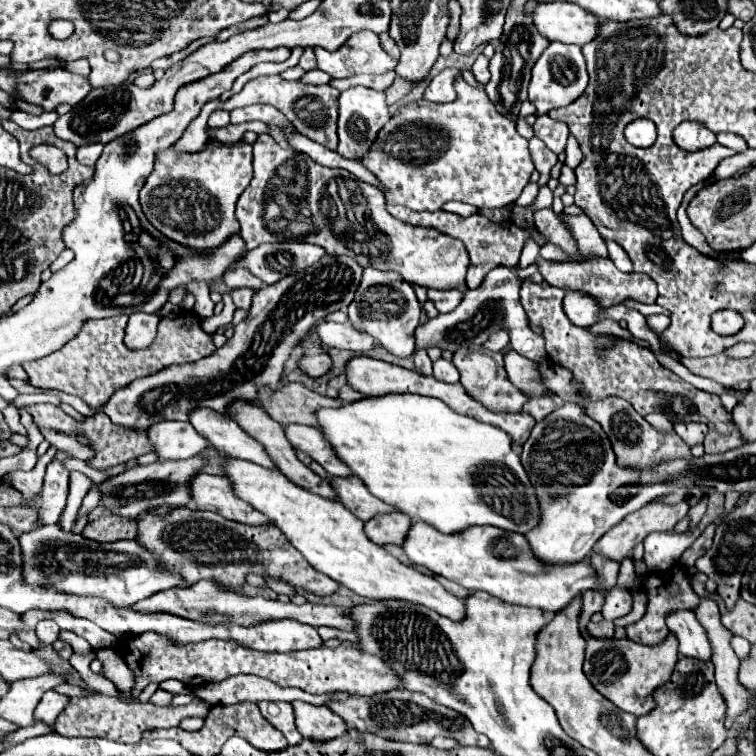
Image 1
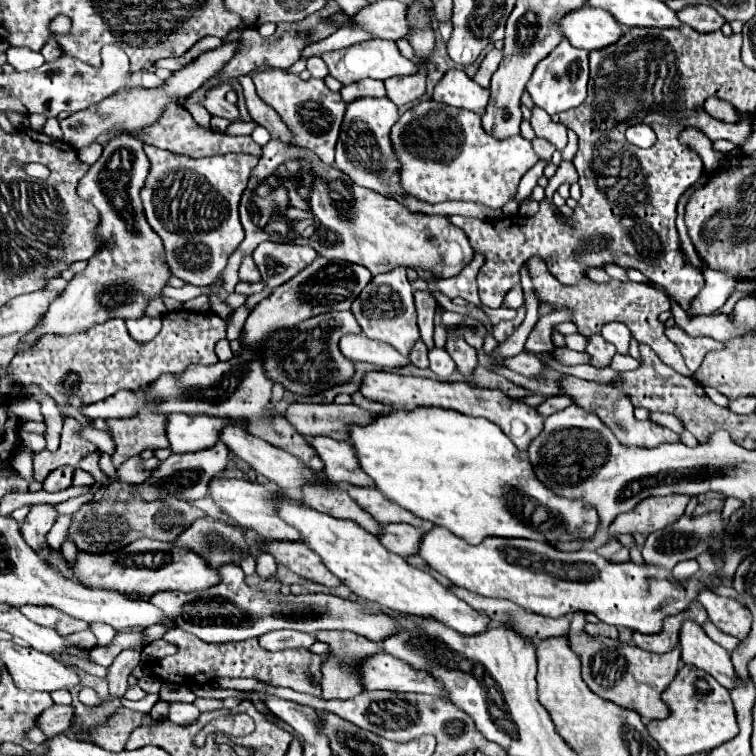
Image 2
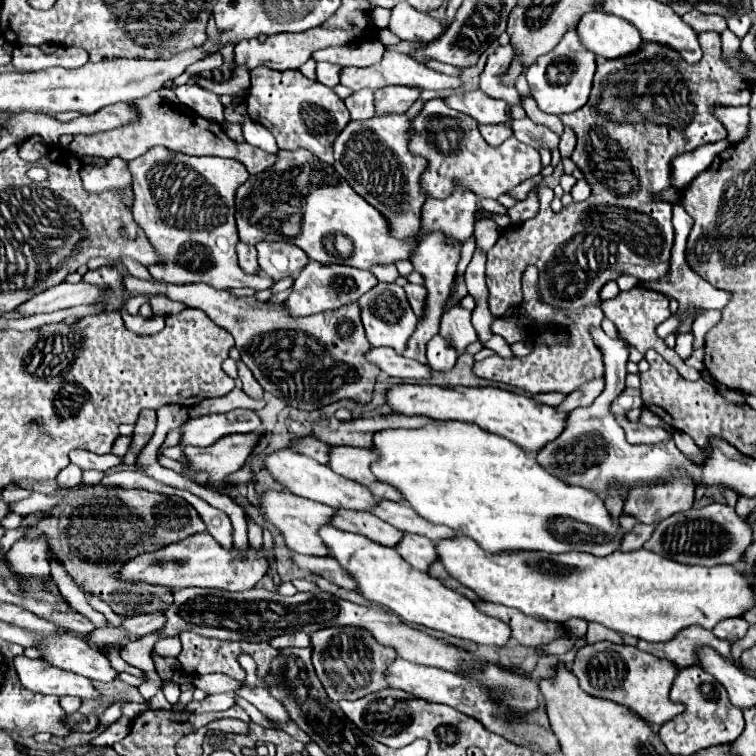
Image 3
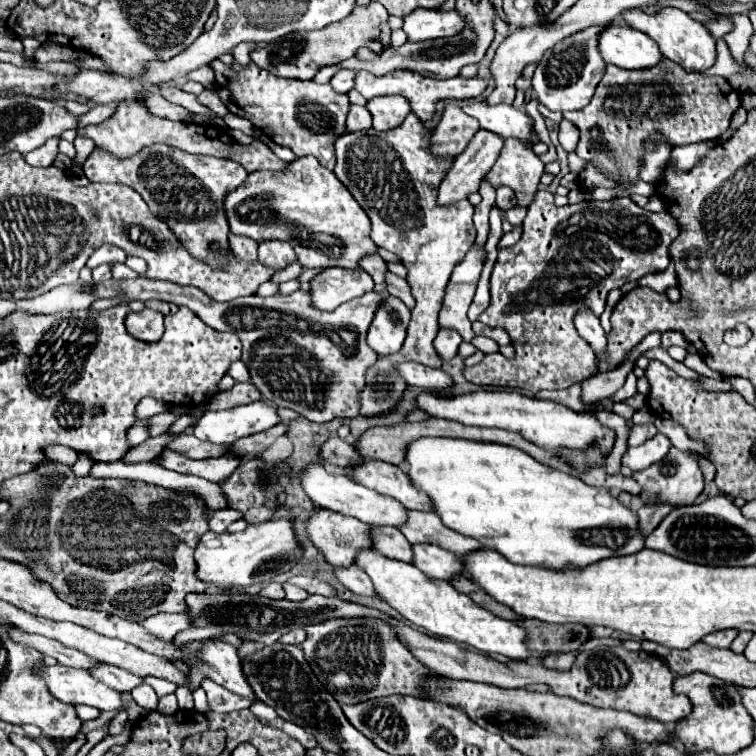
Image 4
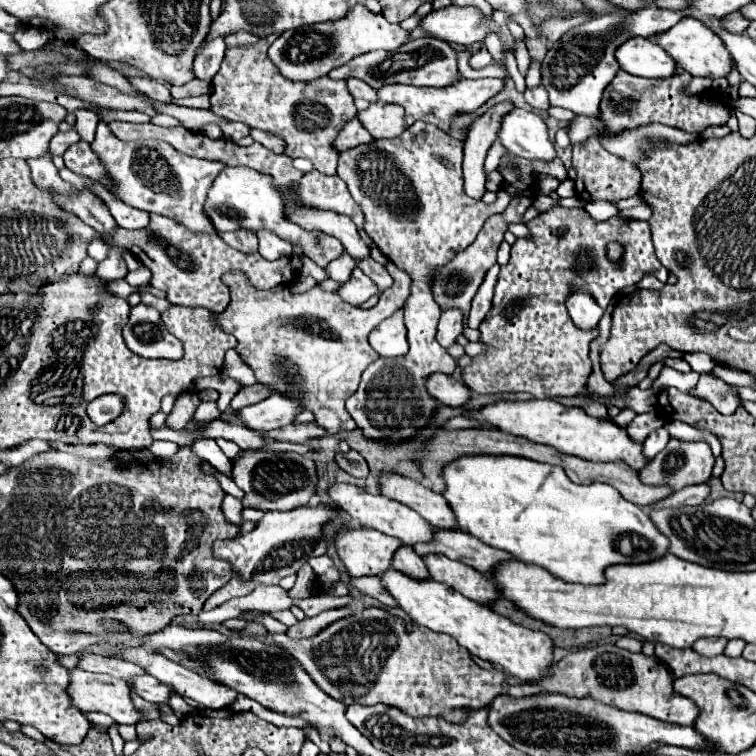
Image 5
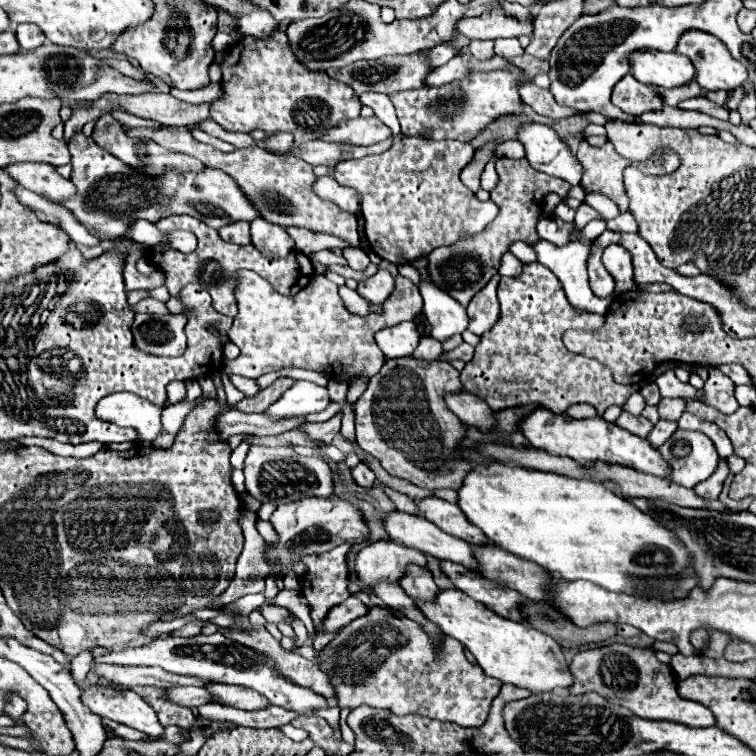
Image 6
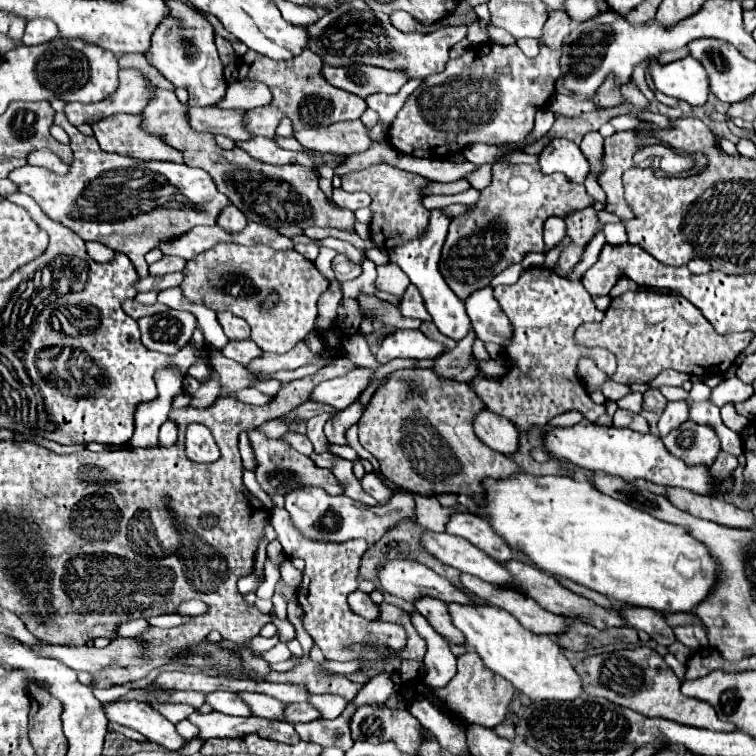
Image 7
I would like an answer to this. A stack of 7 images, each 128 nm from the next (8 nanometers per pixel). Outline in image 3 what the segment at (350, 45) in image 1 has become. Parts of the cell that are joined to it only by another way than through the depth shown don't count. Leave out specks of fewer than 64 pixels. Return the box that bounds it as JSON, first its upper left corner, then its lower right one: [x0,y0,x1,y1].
[340,46,460,90]

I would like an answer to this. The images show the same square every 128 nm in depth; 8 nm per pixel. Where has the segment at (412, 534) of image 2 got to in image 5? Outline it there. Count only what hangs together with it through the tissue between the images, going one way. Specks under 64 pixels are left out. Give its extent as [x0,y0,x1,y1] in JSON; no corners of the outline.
[422,554,500,604]

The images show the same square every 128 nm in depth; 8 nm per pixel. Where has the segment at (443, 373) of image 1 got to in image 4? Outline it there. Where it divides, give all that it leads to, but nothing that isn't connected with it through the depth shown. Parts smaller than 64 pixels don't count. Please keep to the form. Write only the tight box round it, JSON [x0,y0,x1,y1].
[434,330,462,362]

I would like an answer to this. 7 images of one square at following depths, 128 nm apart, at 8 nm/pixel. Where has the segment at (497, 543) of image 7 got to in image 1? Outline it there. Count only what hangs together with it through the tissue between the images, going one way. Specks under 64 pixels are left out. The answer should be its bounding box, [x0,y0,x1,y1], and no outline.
[284,424,352,476]

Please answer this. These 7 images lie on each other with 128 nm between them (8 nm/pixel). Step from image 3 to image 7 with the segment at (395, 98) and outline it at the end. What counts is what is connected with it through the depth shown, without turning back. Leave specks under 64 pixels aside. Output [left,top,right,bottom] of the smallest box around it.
[294,120,374,156]

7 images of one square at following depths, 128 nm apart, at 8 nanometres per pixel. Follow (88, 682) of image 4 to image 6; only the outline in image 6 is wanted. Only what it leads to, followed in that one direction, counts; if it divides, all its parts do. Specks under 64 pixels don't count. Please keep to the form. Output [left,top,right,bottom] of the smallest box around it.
[82,684,164,736]

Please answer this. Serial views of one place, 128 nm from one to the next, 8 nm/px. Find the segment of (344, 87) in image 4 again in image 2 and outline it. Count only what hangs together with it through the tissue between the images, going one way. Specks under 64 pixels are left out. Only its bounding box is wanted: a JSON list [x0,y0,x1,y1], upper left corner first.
[306,56,328,78]

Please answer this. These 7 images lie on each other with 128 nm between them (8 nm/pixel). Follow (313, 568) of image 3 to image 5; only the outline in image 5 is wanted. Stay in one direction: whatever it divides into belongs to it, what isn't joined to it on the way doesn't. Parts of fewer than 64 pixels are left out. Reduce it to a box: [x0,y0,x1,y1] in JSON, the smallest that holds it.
[350,576,384,598]

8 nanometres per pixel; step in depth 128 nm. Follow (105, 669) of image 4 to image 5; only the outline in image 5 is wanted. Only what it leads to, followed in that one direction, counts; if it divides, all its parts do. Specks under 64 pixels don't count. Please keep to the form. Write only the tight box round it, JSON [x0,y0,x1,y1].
[130,674,172,704]

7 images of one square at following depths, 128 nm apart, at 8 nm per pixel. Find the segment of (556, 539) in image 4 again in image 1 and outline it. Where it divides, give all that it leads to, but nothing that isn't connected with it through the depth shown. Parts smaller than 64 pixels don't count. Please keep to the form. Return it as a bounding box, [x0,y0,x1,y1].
[314,394,538,534]

